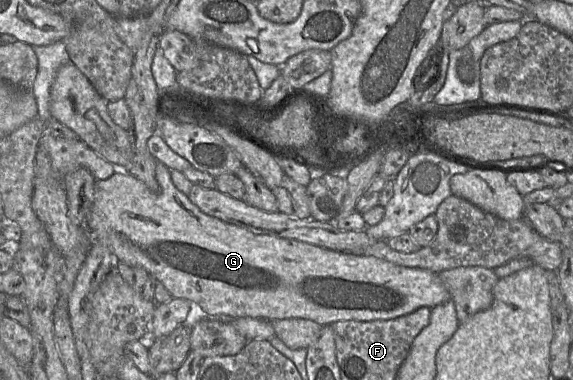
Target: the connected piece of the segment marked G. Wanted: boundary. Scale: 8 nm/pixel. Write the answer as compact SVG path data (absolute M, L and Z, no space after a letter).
M156 163L155 172L157 181L160 185L159 193L150 191L142 181L122 170L117 170L106 180L96 180L94 201L90 210L86 233L88 234L91 244L105 244L117 257L120 263L132 267L144 268L150 277L154 278L156 281L165 286L173 298L187 299L193 303L196 303L207 317L252 317L262 318L269 321L289 318L303 318L313 320L323 326L333 324L341 320L373 321L393 319L409 314L423 306L432 308L451 300L451 295L442 281L438 278L438 273L433 273L426 269L399 266L373 256L359 256L348 252L329 250L294 239L252 233L247 229L225 223L215 217L204 214L189 200L186 194L182 193L174 186L171 180L171 171L162 163Z

